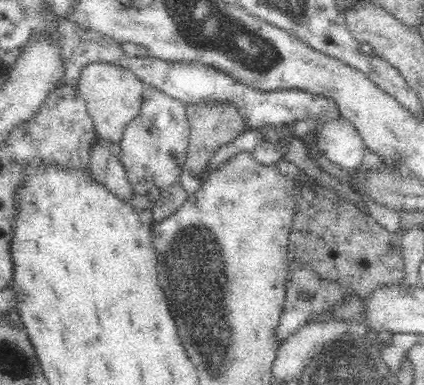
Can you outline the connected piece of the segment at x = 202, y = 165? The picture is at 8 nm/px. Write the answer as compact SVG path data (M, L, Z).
M202 100L184 103L189 120L189 136L187 154L184 167L189 169L193 176L198 176L204 170L208 172L211 157L228 143L234 142L243 132L256 129L244 120L243 113L235 105L234 100Z

